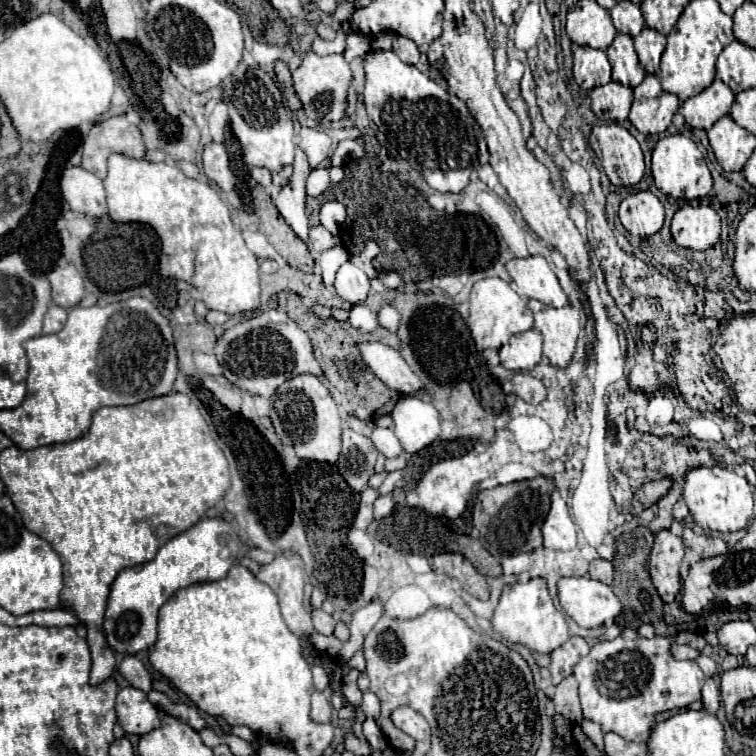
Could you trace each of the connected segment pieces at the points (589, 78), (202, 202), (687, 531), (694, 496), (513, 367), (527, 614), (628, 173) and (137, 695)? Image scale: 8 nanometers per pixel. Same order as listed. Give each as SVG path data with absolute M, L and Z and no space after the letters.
M578 47L574 51L574 81L580 89L590 91L594 87L610 83L610 61L604 51L592 47Z
M120 153L108 157L108 175L104 179L108 215L116 223L146 223L150 225L162 242L159 273L162 277L184 279L192 283L200 293L208 309L216 309L228 315L242 311L254 311L260 303L260 279L258 279L258 259L246 247L242 233L234 229L230 211L214 189L214 185L186 177L176 165L152 163L146 159L130 159Z
M684 527L682 539L684 539L684 547L686 547L686 561L683 561L680 567L680 576L682 579L687 577L690 563L696 563L696 561L700 561L704 557L724 555L728 551L726 543L720 537L696 535L690 527Z
M698 467L698 469L692 469L686 475L686 485L684 485L682 495L684 495L684 501L690 509L692 519L702 529L740 531L752 519L754 491L752 491L750 483L746 481L746 477L738 471L724 469L724 467Z
M530 329L524 331L520 335L514 335L504 347L495 349L499 354L499 365L503 366L507 371L501 378L500 386L511 387L512 377L519 371L530 371L543 360L550 363L550 360L543 354L544 340L540 331Z
M530 579L526 585L522 583L506 585L490 623L492 629L500 633L504 639L508 639L510 643L520 643L540 655L550 655L556 647L566 643L570 637L566 615L560 609L556 609L556 605L552 603L544 579Z
M596 125L588 139L596 157L600 159L604 173L616 187L632 187L645 174L644 155L634 139L624 127Z
M124 687L116 697L118 723L126 733L144 735L160 727L160 713L148 701L148 695L136 687Z

